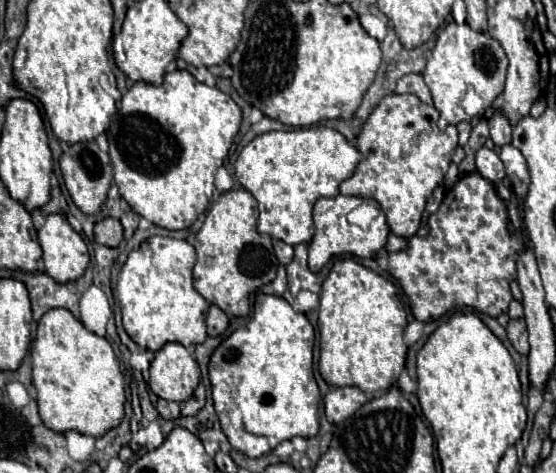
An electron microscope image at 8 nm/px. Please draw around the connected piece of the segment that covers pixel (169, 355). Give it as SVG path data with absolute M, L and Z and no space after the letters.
M178 342L164 344L150 362L150 390L164 400L184 402L198 386L200 368L194 356Z

